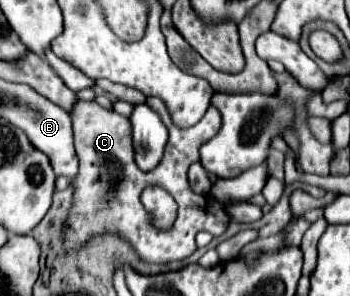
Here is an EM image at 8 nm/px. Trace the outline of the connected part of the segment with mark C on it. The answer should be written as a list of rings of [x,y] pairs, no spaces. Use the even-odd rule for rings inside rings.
[[[148,98],[146,104],[154,108],[162,122],[166,124],[170,132],[170,140],[166,144],[166,152],[162,162],[152,172],[142,172],[132,158],[132,126],[130,120],[120,116],[118,112],[104,110],[96,102],[84,102],[80,100],[72,112],[72,128],[74,128],[74,146],[80,158],[80,172],[74,178],[72,186],[76,190],[74,208],[70,214],[70,222],[66,226],[66,246],[76,248],[90,240],[90,236],[98,232],[116,232],[122,238],[126,238],[142,260],[146,262],[174,262],[184,260],[196,250],[196,234],[206,230],[212,236],[222,236],[230,224],[230,218],[226,214],[226,206],[222,202],[216,202],[216,198],[194,194],[188,186],[186,172],[192,162],[200,158],[198,150],[204,142],[208,142],[212,136],[220,130],[220,112],[210,106],[202,120],[190,128],[178,128],[164,102],[160,98]],[[150,186],[162,186],[172,194],[172,198],[178,202],[178,218],[170,226],[170,230],[158,230],[154,228],[150,212],[140,202],[140,192]]]

